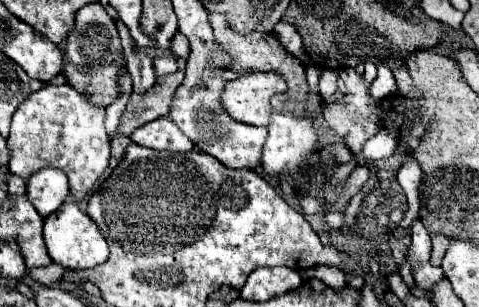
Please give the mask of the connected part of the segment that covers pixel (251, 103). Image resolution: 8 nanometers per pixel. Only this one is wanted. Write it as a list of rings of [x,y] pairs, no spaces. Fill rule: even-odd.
[[[274,72],[244,74],[226,82],[220,96],[220,106],[236,122],[266,126],[272,96],[284,94],[286,90],[286,82]]]

